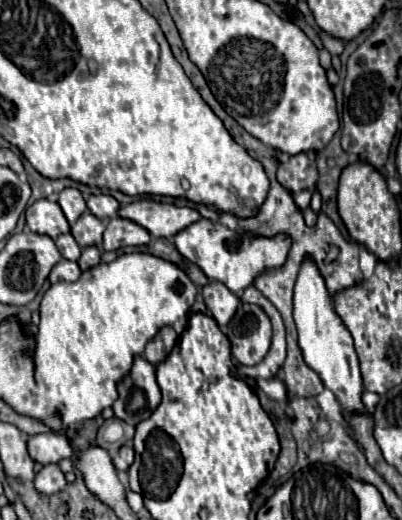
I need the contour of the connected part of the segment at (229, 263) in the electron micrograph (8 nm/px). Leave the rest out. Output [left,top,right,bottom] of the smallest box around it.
[173,218,289,294]

